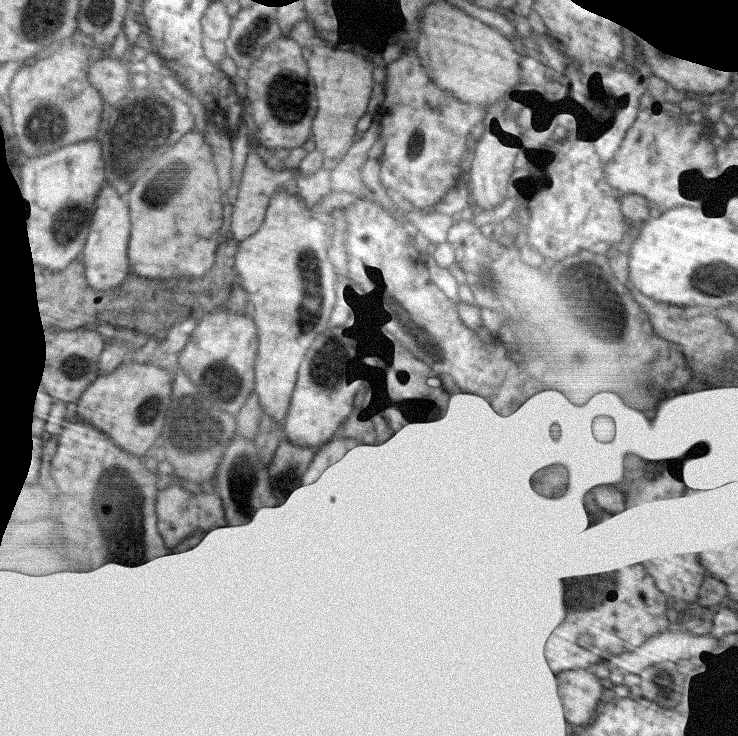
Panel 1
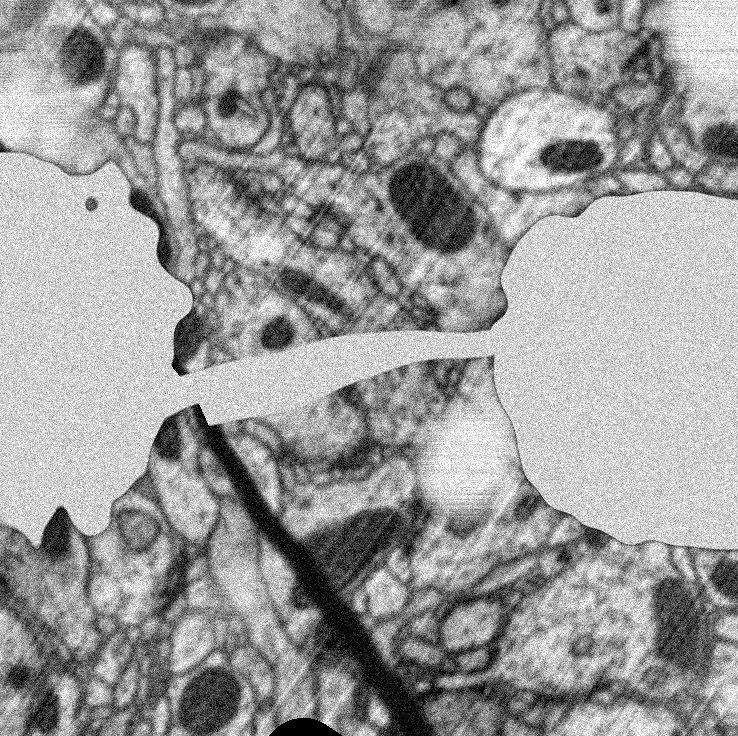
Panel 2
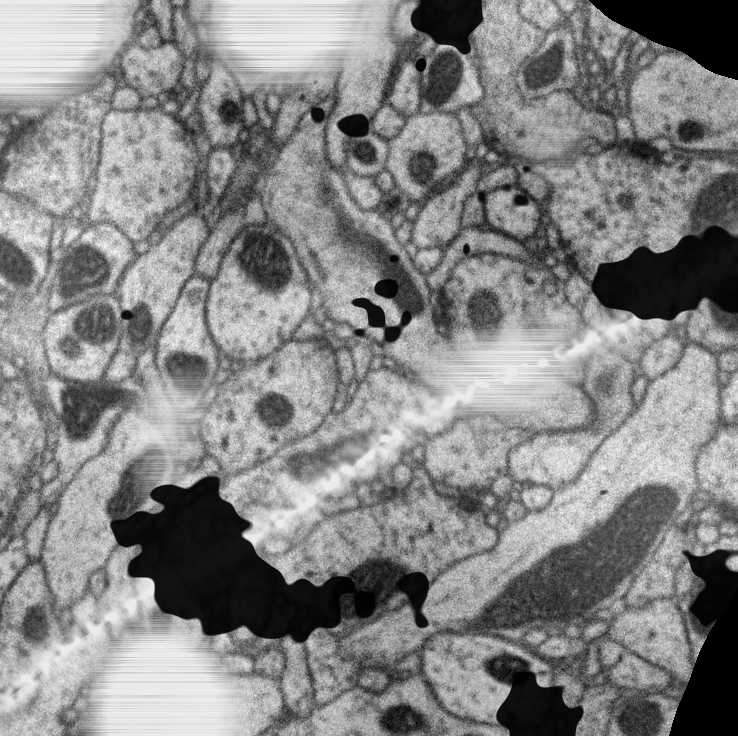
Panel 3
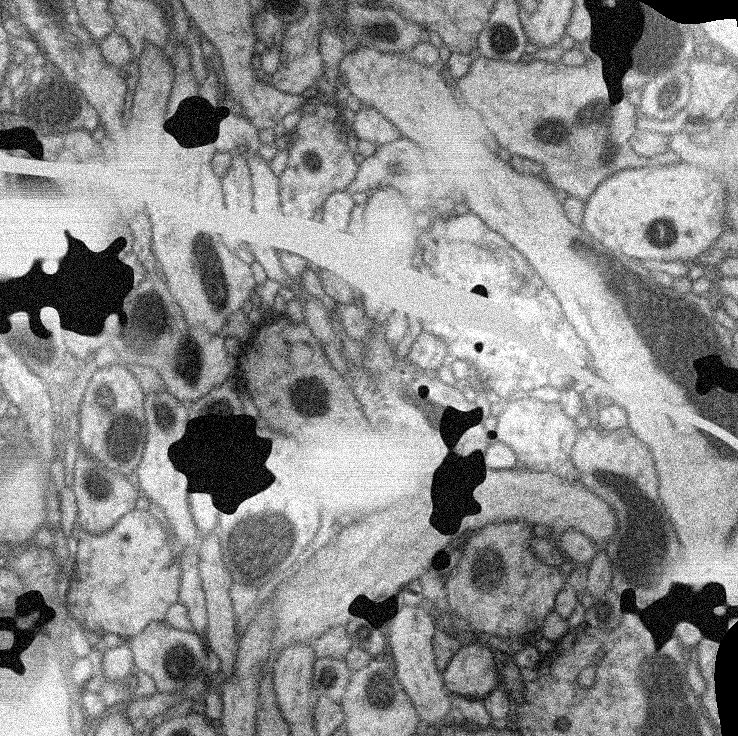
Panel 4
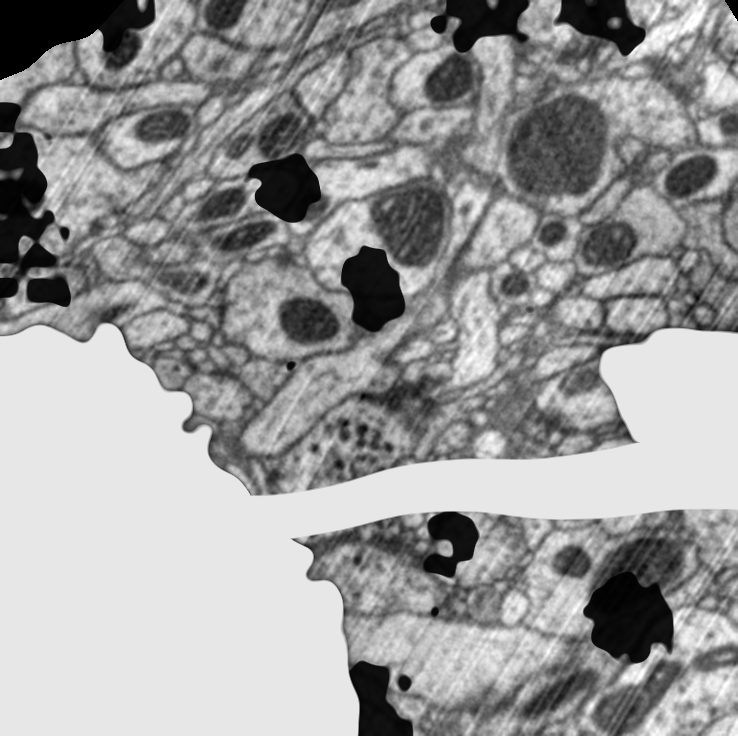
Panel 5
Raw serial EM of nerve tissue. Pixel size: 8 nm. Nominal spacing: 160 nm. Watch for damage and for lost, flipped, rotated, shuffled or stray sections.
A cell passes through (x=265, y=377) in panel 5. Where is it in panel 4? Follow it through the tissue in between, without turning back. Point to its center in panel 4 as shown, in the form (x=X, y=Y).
(x=357, y=325)

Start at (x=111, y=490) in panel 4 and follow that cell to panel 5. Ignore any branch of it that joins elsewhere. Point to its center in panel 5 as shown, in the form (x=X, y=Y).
(x=317, y=90)

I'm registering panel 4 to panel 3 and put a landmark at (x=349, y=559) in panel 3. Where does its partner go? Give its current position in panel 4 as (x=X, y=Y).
(x=466, y=274)

